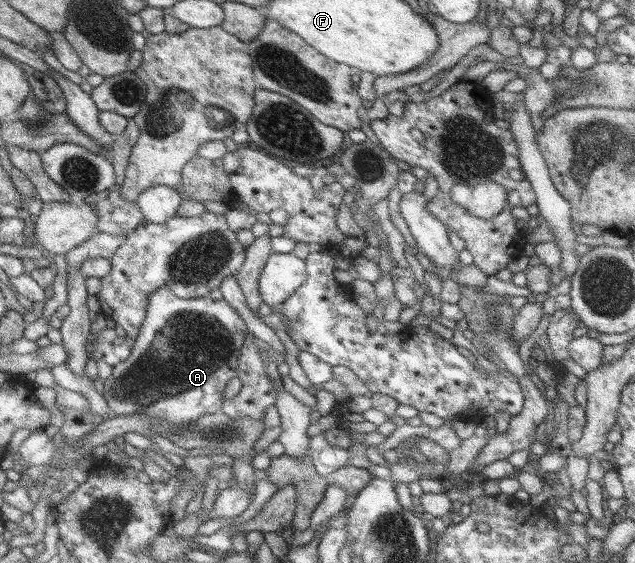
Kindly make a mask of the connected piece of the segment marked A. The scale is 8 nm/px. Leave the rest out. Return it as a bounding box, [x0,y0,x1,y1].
[104,286,249,435]

